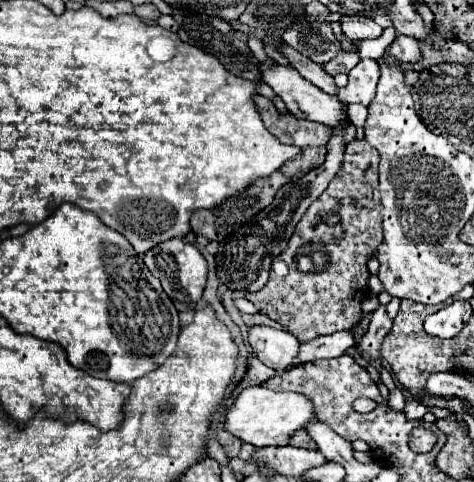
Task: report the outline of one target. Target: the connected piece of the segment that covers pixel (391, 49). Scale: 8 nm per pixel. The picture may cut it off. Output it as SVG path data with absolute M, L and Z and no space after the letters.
M397 35L395 41L387 47L387 55L399 59L399 61L417 61L421 57L421 49L417 39L405 37L405 35Z

